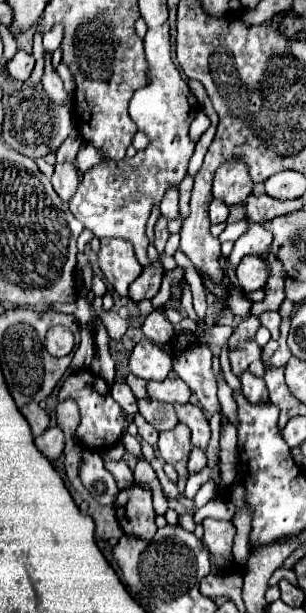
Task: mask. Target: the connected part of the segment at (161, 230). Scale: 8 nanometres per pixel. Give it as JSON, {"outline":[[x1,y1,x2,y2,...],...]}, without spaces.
{"outline":[[159,216,157,224,155,224,155,248,159,254,163,254,163,248,165,248,165,242,169,238,169,230,167,230,167,218,165,216]]}

